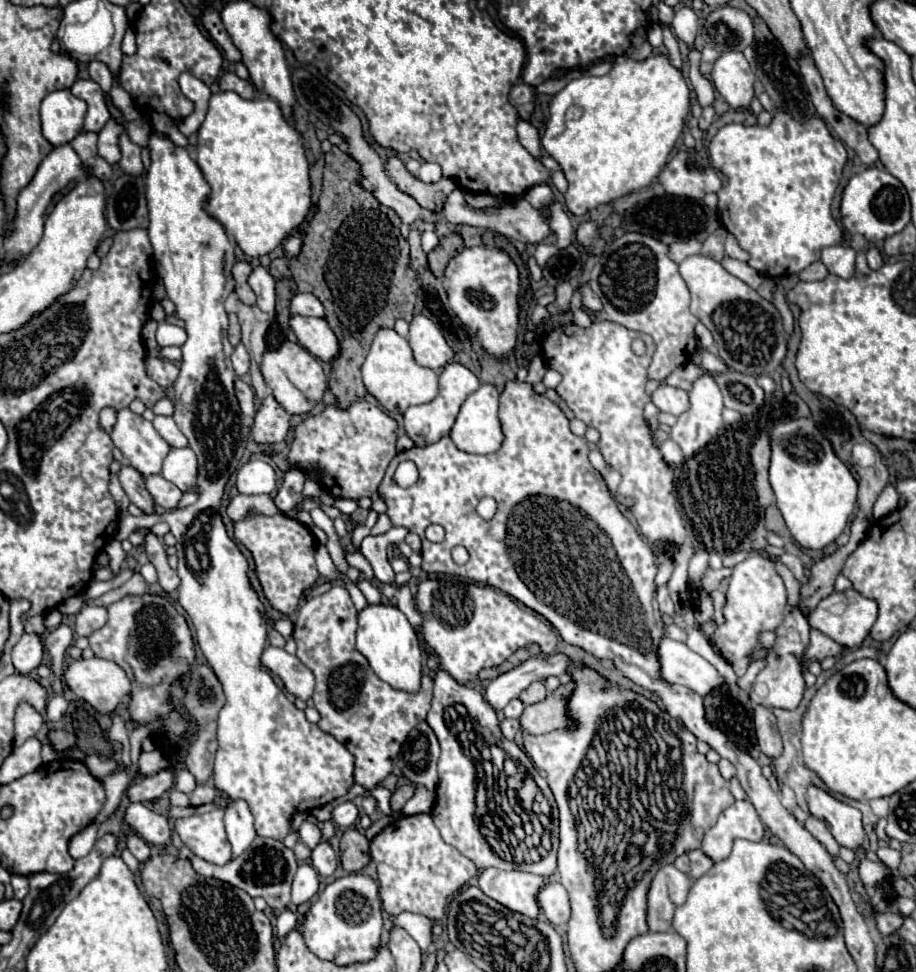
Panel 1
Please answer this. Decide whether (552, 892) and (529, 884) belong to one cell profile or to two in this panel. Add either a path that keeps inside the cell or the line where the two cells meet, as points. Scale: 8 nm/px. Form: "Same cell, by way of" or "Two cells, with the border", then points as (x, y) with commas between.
Two cells, with the border (541, 915), (540, 907), (537, 903), (537, 895), (538, 892), (546, 885), (546, 882), (548, 880)

